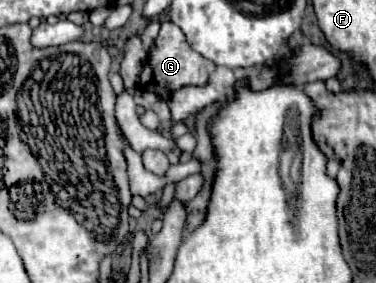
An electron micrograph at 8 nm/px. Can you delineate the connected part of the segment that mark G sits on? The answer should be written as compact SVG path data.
M163 22L159 36L155 38L147 62L141 72L139 86L147 92L153 92L157 96L169 96L177 92L181 86L205 86L209 82L209 76L213 74L215 64L201 54L197 54L185 40L185 34L173 24L173 22Z

